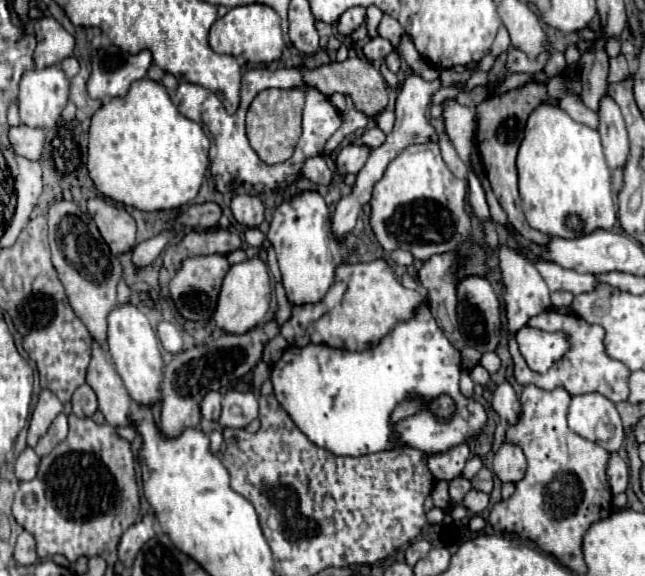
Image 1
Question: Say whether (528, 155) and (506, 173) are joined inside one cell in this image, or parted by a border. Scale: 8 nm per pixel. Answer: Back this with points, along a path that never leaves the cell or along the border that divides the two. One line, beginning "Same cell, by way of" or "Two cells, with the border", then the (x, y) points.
Two cells, with the border (518, 172), (516, 169), (516, 158), (520, 147)

